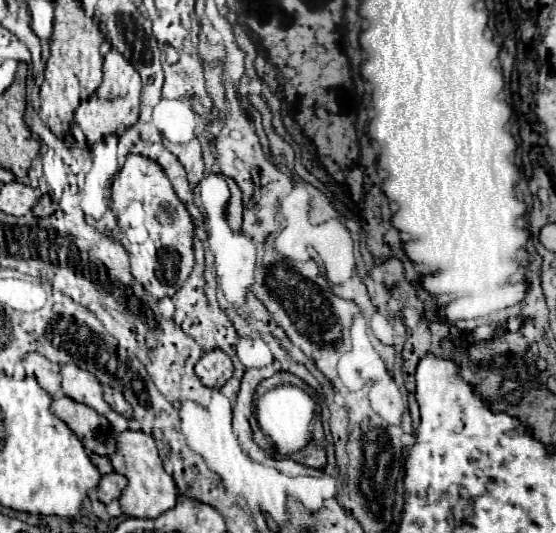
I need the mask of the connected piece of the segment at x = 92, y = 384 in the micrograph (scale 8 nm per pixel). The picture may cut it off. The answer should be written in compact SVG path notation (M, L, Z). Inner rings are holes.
M66 363L66 365L60 365L60 371L62 371L62 391L64 395L68 395L70 399L78 401L78 403L84 403L92 409L96 409L100 415L108 417L108 421L114 425L114 431L120 433L120 431L126 431L128 429L128 421L114 413L102 399L102 389L100 389L100 383L96 379L96 375L72 365L72 363Z

